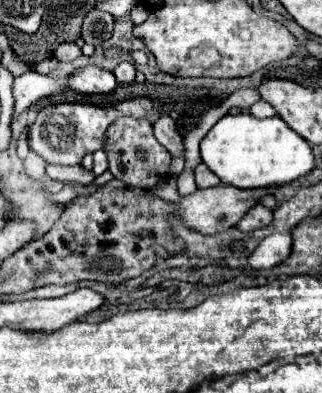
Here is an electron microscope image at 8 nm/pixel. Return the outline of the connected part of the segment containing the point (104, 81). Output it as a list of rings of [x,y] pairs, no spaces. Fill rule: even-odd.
[[[97,66],[79,68],[79,72],[71,80],[71,90],[79,94],[109,94],[117,88],[117,80],[113,72],[107,72]]]

